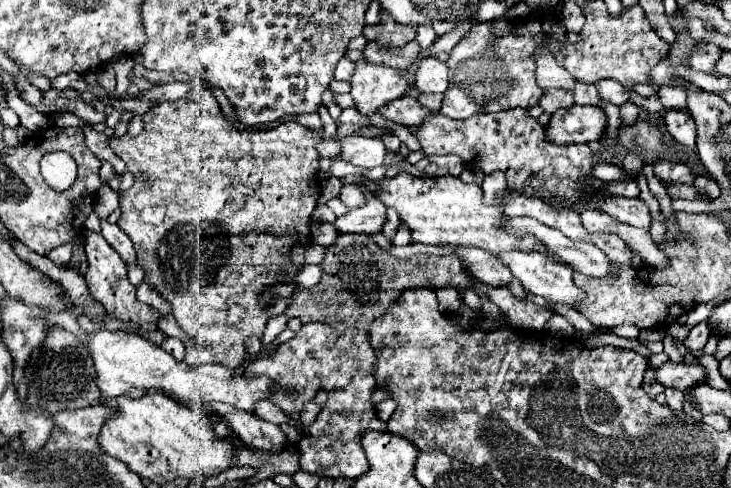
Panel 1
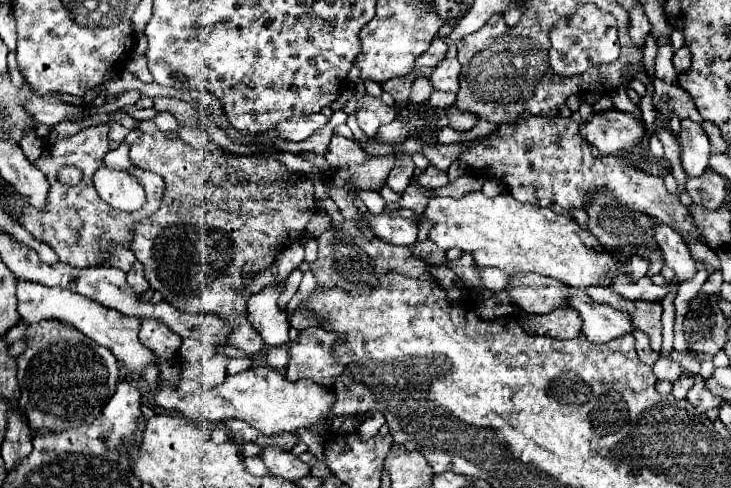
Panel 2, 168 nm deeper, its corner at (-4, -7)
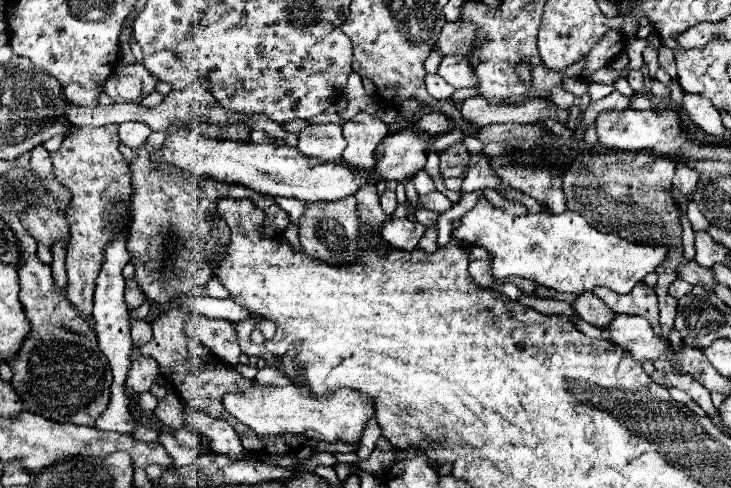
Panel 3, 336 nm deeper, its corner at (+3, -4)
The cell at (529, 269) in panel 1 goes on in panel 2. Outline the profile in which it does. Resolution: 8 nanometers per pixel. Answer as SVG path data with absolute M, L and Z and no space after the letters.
M568 287L568 305L580 313L584 321L582 333L592 343L604 343L604 341L622 337L632 331L632 321L628 319L628 315L608 305L594 303L586 295L586 291L578 287Z

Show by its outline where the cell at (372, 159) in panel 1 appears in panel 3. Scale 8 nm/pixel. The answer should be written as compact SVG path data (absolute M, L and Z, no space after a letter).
M339 124L307 126L297 132L297 150L309 158L309 164L327 164L339 162L341 152L345 150L345 136Z

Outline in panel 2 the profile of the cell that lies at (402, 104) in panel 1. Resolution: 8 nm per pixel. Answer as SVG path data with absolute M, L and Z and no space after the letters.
M454 105L450 109L446 109L448 113L448 127L456 129L456 131L470 131L476 125L476 115L468 115L466 111L458 111Z

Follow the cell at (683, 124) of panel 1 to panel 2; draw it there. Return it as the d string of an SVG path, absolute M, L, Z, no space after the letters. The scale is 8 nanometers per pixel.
M682 119L682 133L678 137L682 149L682 167L688 177L704 173L710 159L710 139L700 123Z

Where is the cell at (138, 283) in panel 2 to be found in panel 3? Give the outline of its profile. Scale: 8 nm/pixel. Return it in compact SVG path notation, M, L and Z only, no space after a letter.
M133 278L127 280L127 284L125 284L125 304L127 304L127 308L129 308L129 310L135 310L135 308L139 308L143 302L145 302L145 294L139 290L137 282L135 282Z

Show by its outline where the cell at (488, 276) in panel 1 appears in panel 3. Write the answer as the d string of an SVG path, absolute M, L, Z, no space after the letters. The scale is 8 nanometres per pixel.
M593 294L577 296L577 302L573 306L575 306L577 314L585 322L589 322L591 326L595 326L599 330L607 328L613 322L613 318L615 318L615 312L605 302L601 302L597 296L593 296Z

